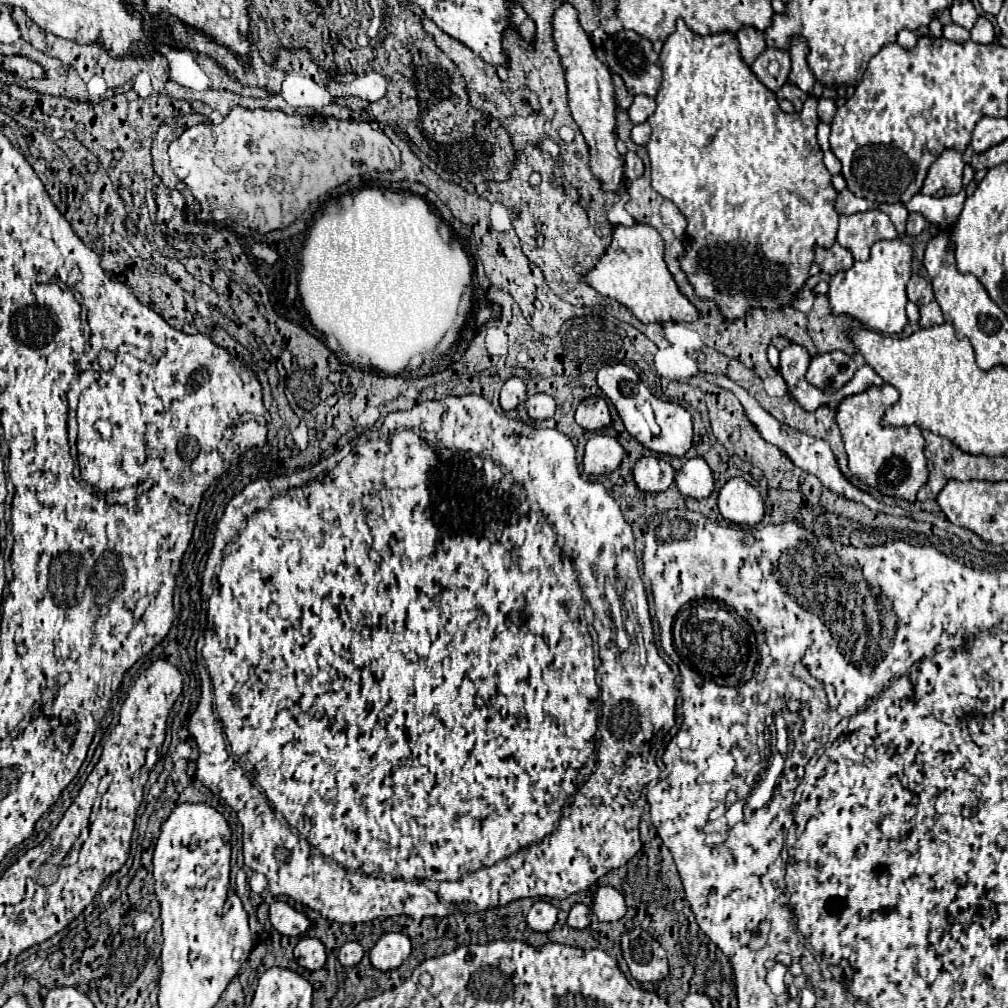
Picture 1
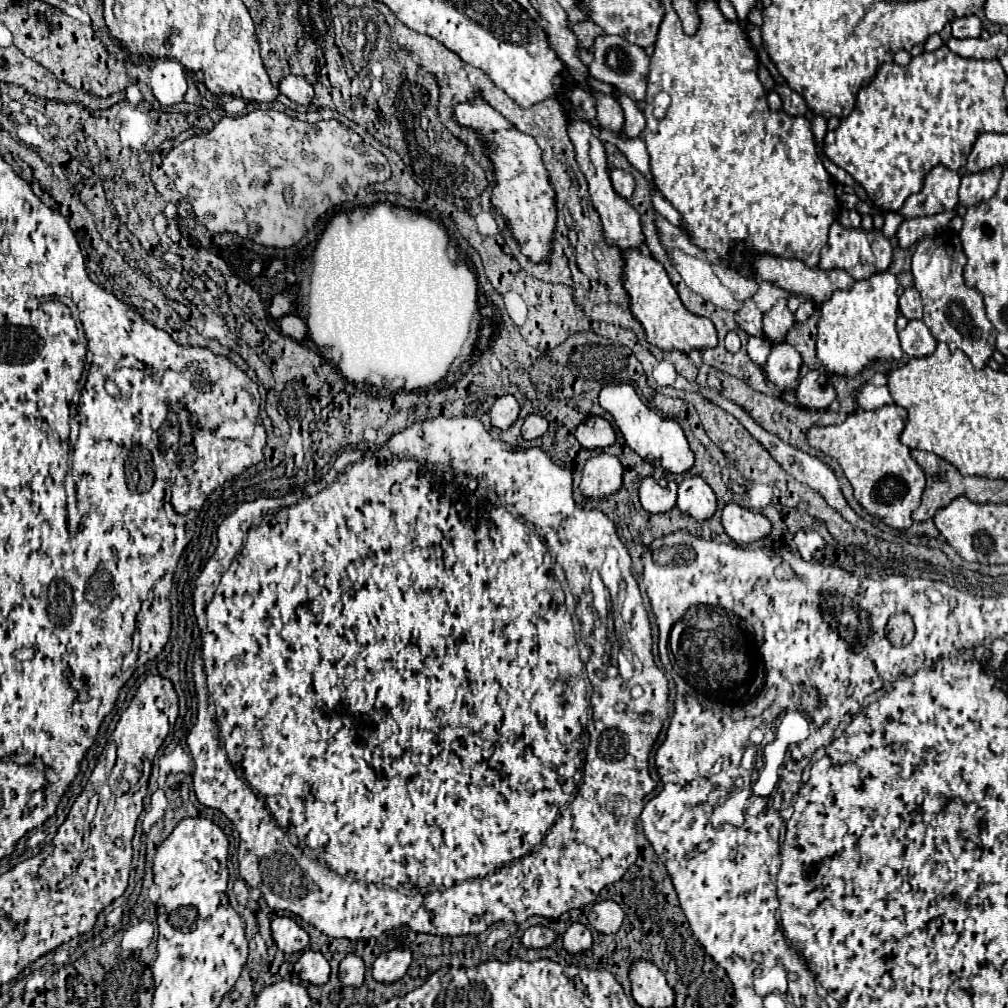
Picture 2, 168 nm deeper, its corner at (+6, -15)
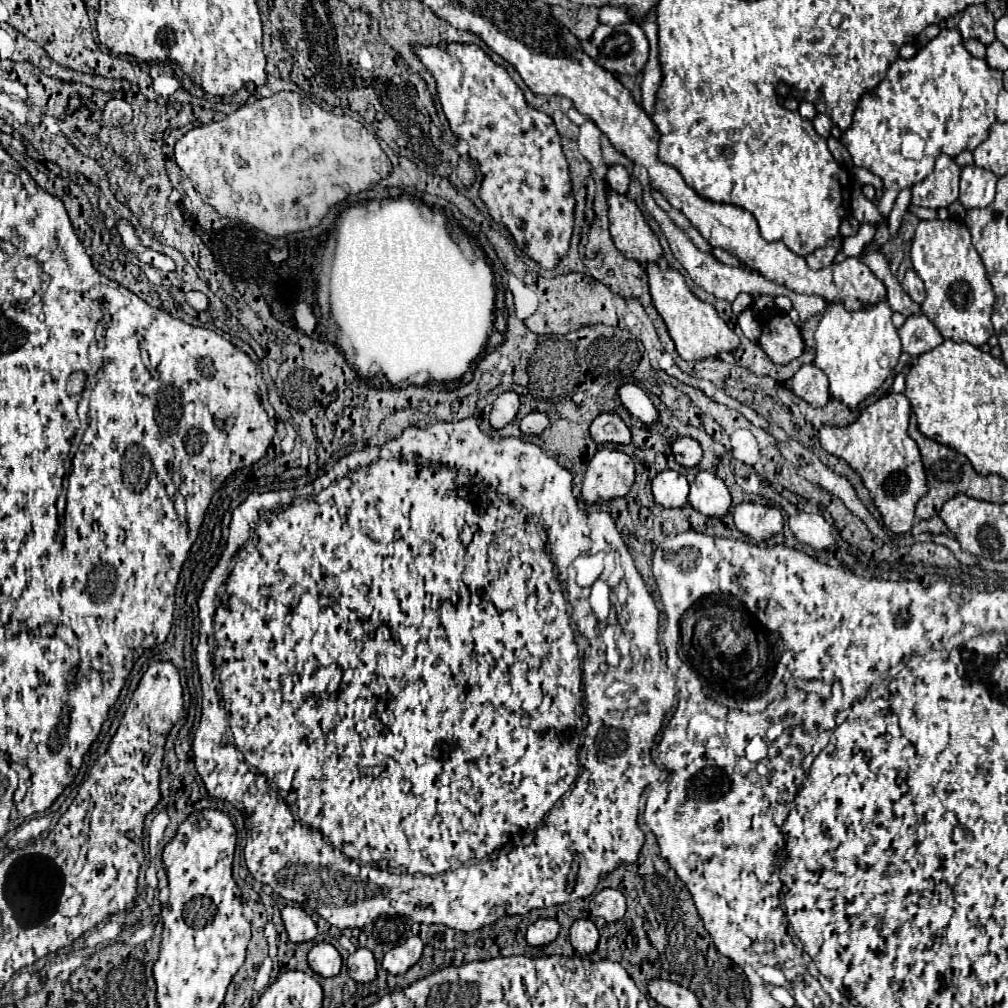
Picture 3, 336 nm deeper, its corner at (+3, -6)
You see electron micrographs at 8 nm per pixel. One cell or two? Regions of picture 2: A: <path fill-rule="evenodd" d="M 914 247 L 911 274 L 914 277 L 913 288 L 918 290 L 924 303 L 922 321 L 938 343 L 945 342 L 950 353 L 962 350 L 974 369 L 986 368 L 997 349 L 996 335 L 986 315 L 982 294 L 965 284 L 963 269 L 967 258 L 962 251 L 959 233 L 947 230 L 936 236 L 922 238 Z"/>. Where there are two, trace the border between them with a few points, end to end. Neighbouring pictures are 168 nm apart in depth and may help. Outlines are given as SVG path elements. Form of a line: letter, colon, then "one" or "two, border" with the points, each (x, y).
A: one

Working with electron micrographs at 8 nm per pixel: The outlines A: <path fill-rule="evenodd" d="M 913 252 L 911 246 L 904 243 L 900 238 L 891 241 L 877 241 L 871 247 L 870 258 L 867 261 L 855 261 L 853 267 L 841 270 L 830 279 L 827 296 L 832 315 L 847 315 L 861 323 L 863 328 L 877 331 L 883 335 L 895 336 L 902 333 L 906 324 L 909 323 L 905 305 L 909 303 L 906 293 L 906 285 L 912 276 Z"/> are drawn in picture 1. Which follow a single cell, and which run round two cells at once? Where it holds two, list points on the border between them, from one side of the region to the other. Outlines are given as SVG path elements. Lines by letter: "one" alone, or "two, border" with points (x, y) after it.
A: one

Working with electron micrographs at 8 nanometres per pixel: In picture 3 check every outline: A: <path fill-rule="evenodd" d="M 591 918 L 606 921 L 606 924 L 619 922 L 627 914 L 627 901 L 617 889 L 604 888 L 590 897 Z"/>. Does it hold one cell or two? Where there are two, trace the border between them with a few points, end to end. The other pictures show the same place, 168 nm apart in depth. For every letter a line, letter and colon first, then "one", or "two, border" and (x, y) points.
A: one

